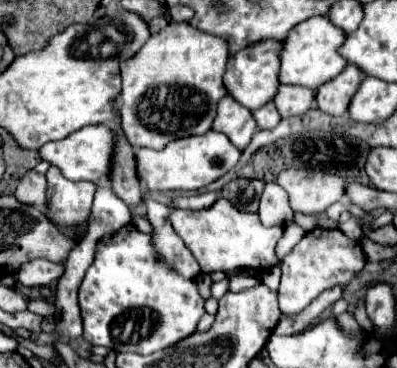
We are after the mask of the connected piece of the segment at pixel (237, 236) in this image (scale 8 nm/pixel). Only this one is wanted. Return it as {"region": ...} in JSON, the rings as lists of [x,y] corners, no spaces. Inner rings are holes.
{"region":[[[219,198],[213,206],[203,210],[173,210],[169,216],[169,222],[177,236],[185,242],[185,246],[191,250],[195,260],[199,262],[201,270],[213,272],[231,272],[237,268],[247,270],[267,270],[275,266],[275,244],[283,234],[281,226],[267,228],[259,222],[257,214],[251,212],[239,212],[229,204],[229,200]]]}

